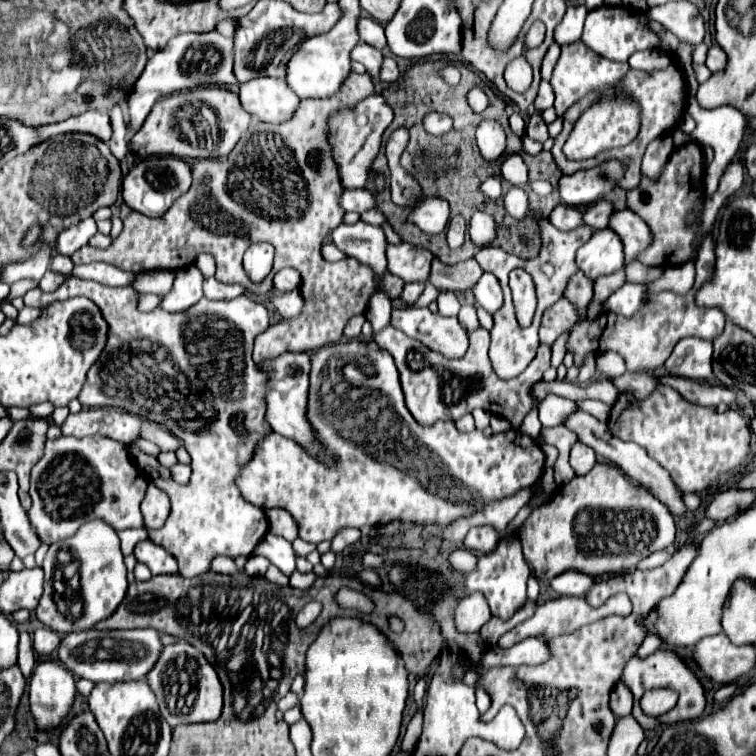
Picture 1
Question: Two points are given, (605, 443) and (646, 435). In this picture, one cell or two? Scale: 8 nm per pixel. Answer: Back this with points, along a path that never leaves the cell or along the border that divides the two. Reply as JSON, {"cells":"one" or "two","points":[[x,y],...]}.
{"cells":"two","points":[[607,423],[615,436],[625,442],[634,442],[643,447],[652,459],[655,459],[667,472],[670,472],[675,484],[685,494]]}

